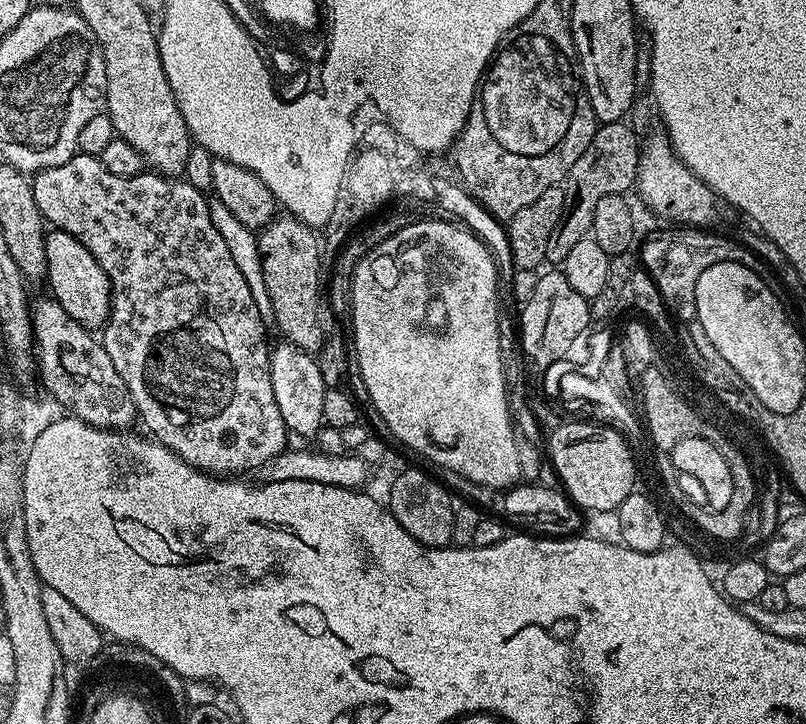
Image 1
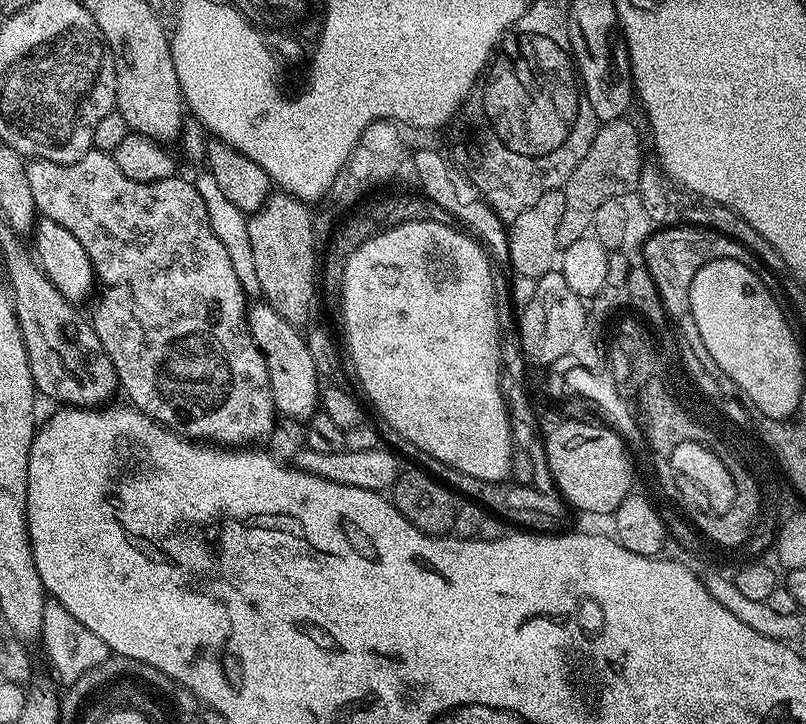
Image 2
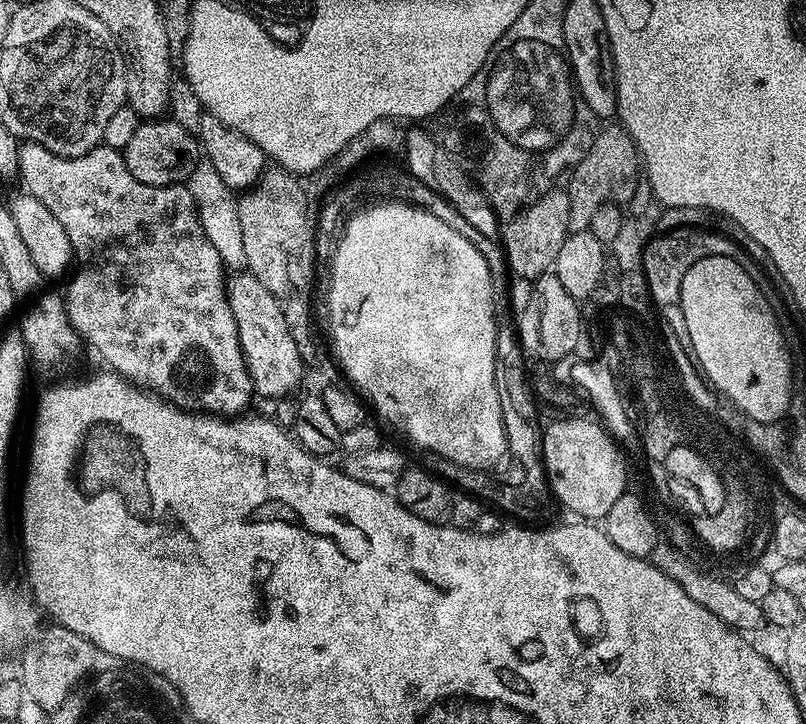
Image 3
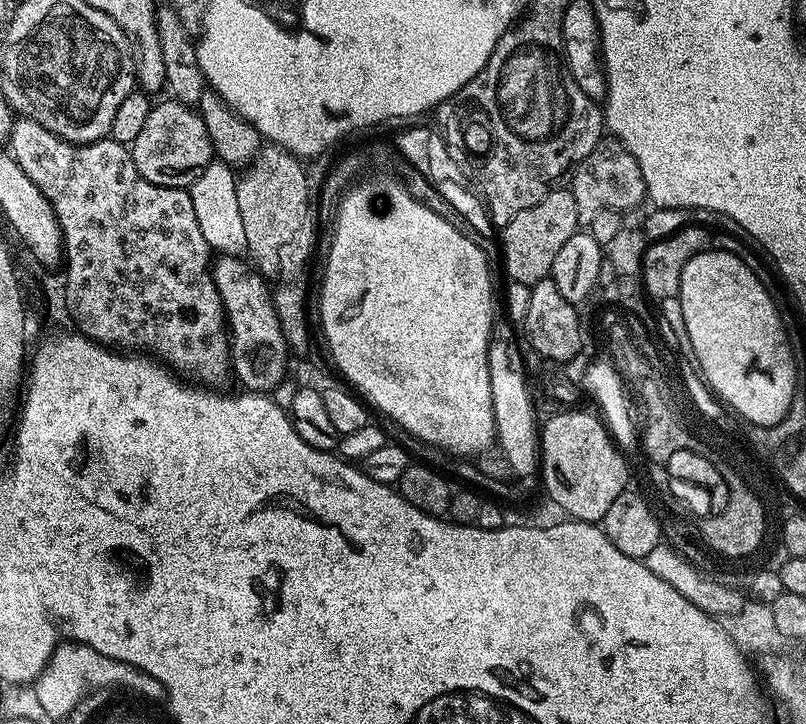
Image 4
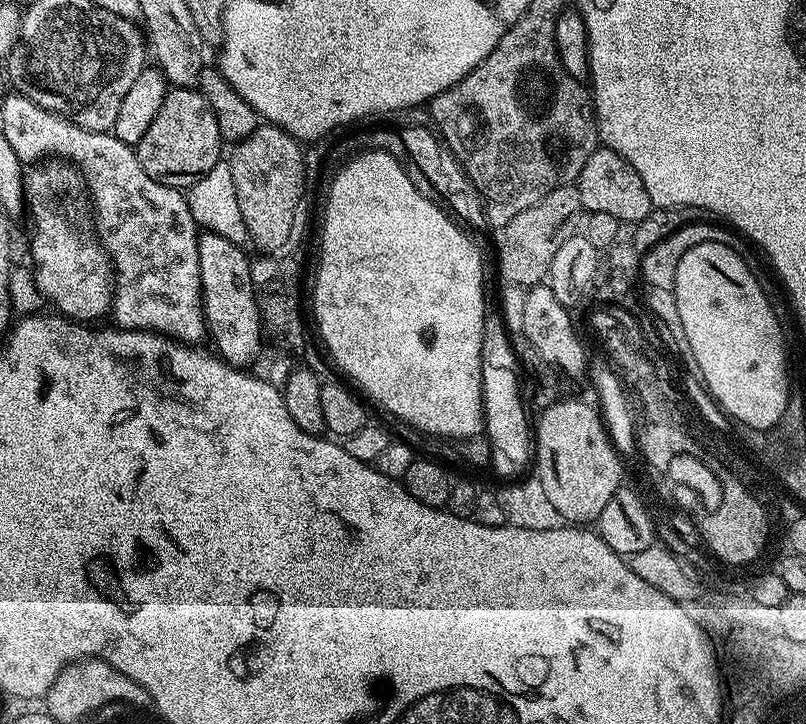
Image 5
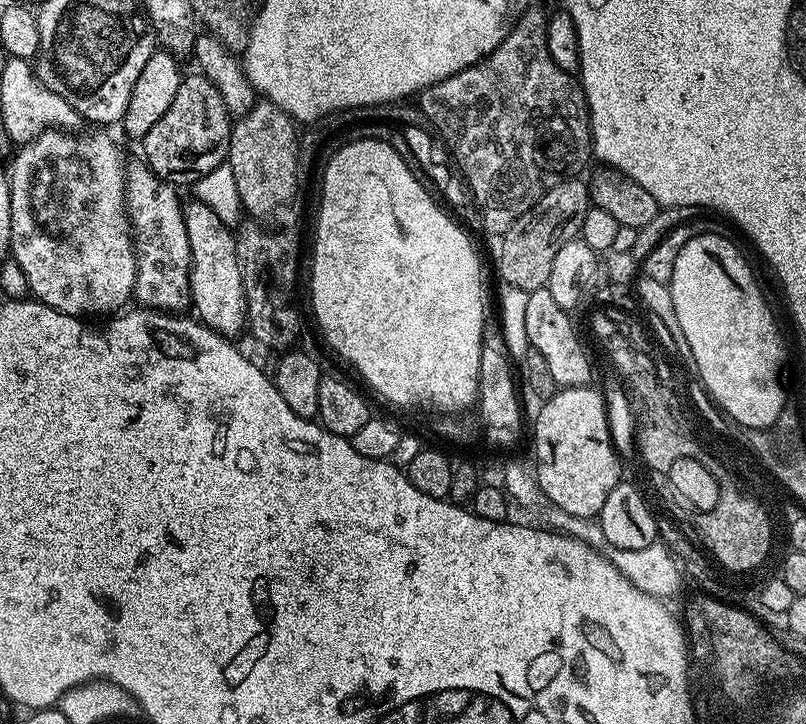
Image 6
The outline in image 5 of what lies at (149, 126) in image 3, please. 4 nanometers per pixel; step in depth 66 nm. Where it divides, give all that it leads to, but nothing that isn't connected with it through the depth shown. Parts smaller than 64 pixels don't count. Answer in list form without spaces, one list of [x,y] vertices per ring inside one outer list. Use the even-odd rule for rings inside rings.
[[[169,87],[162,110],[158,110],[154,122],[150,122],[150,130],[142,134],[134,147],[138,162],[142,162],[142,170],[150,174],[150,178],[171,188],[187,190],[222,160],[220,144],[222,137],[216,112],[198,87]]]

